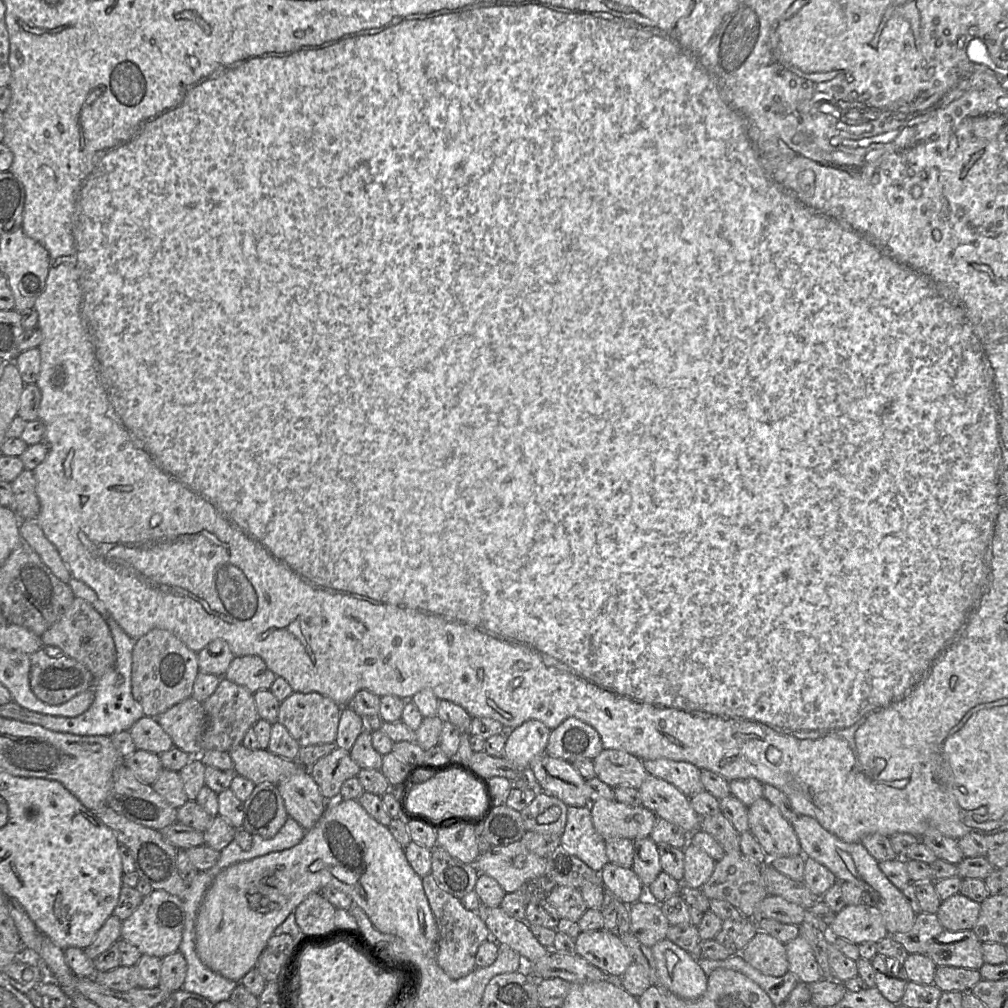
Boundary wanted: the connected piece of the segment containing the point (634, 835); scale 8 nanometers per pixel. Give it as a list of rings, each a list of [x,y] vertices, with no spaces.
[[[600,798],[589,805],[592,822],[604,839],[636,840],[650,837],[657,816],[644,806],[631,806],[616,799]]]

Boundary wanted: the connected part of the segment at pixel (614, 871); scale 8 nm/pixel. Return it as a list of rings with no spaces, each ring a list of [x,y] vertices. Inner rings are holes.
[[[608,862],[601,870],[606,894],[630,905],[644,896],[644,886],[631,868]]]

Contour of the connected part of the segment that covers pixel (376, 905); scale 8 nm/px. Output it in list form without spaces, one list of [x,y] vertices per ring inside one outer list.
[[[337,799],[328,802],[316,824],[294,847],[233,864],[214,878],[199,903],[195,926],[195,947],[199,959],[213,972],[239,983],[248,971],[256,967],[274,930],[309,894],[317,893],[323,887],[333,887],[350,896],[381,933],[399,936],[411,941],[424,953],[434,954],[438,940],[437,924],[422,878],[409,864],[404,849],[388,827],[370,816],[358,800]]]

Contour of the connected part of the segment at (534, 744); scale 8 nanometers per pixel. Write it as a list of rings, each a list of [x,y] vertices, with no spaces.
[[[528,720],[516,728],[503,726],[502,734],[506,736],[503,757],[527,771],[535,757],[546,753],[550,732],[539,720]]]

